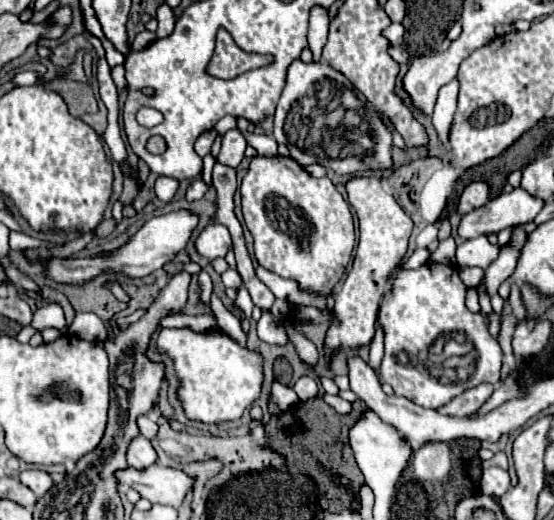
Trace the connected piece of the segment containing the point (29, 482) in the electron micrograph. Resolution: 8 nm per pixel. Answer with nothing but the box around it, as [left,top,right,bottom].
[20,470,52,496]

